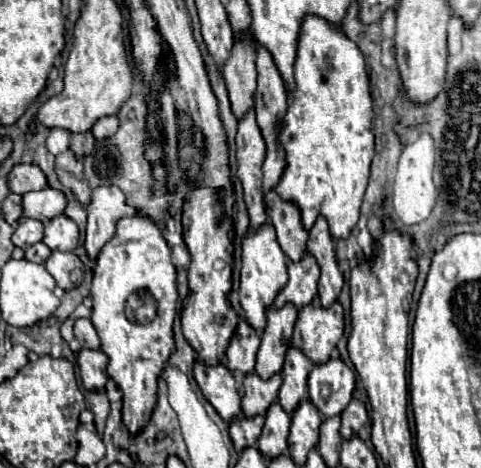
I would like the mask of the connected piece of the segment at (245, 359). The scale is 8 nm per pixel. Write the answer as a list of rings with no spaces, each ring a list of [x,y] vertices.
[[[241,316],[237,330],[227,346],[227,368],[249,374],[255,368],[255,354],[259,350],[259,334]]]

